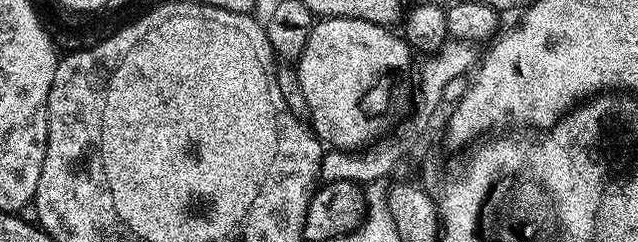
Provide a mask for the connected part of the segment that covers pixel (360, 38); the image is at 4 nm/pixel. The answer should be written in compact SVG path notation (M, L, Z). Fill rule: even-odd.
M322 18L313 25L310 40L306 40L306 48L295 63L295 68L302 84L302 96L306 96L307 121L315 137L317 134L322 141L329 142L329 147L359 147L369 137L367 134L375 128L376 121L383 116L384 109L388 106L388 97L392 94L392 74L407 68L408 54L410 55L408 43L399 33L392 33L396 32L389 27L370 24L357 18Z

